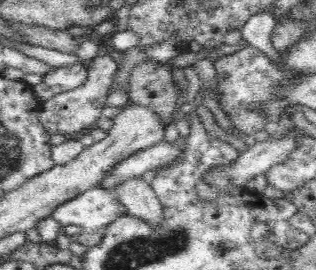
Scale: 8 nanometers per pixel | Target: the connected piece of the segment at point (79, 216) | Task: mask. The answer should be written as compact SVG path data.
M104 186L79 194L58 206L52 214L62 226L75 224L89 231L105 229L130 215L130 209L118 198L117 192Z

